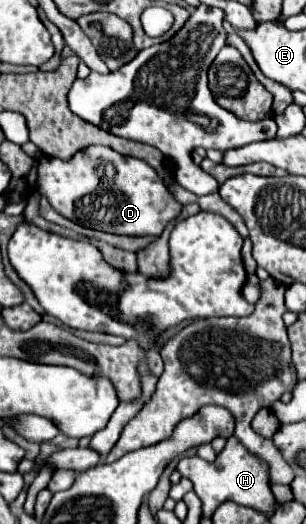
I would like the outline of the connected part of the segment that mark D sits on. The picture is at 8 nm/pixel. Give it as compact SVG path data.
M101 145L87 147L69 161L43 155L37 169L37 191L47 197L53 209L91 229L117 235L161 235L165 225L181 211L181 203L173 199L151 165Z

